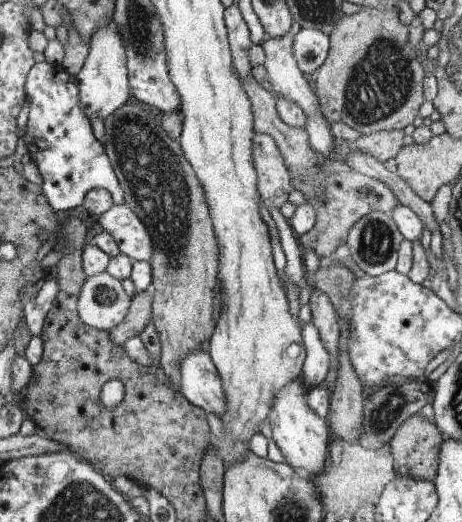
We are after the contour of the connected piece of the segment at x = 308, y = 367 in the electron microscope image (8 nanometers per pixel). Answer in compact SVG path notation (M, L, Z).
M305 323L303 329L304 345L307 348L307 360L303 363L303 376L306 385L320 386L331 371L332 353L324 346L319 329L311 323Z

